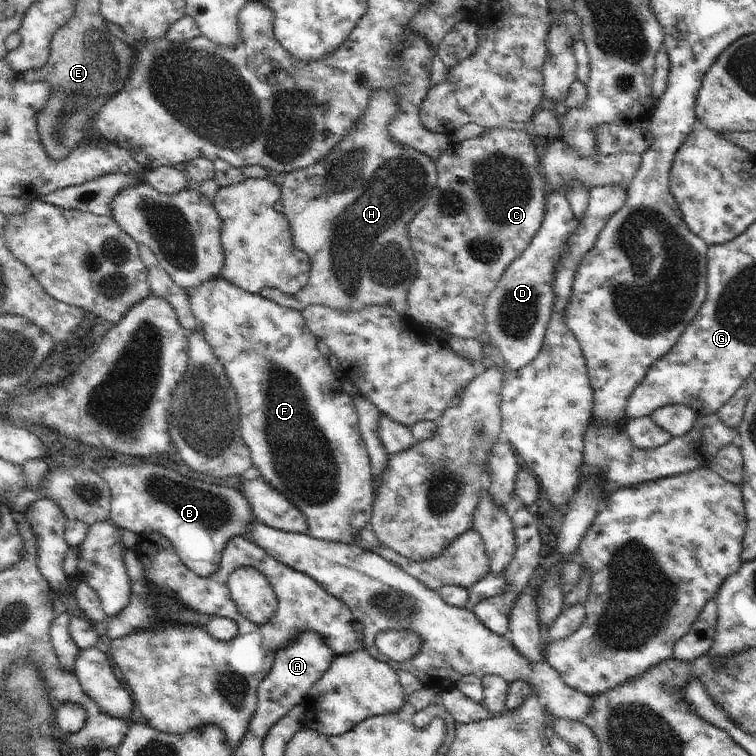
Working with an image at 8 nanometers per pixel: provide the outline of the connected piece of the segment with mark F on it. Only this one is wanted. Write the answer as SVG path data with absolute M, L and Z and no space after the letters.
M221 277L212 278L212 280L204 282L202 286L190 288L185 292L189 299L191 314L204 330L204 339L210 344L210 348L212 348L214 356L218 358L218 362L224 366L224 370L230 378L230 384L236 390L236 398L238 398L238 406L240 406L240 435L249 449L251 460L257 466L260 476L266 482L270 482L276 490L280 490L288 500L292 500L292 504L306 516L308 524L306 534L311 538L328 542L354 544L354 538L360 537L360 532L369 525L372 517L376 491L374 489L370 456L364 438L360 433L358 414L353 398L343 390L337 372L330 367L329 360L322 356L318 350L316 346L317 339L312 335L300 311L279 306L259 294L246 292Z

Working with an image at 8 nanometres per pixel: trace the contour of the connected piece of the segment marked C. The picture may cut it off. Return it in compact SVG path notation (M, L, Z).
M492 126L478 138L451 143L436 160L436 186L428 203L412 220L409 238L417 261L416 278L408 292L408 317L415 324L453 336L480 339L486 328L484 306L498 280L528 248L546 216L550 191L537 144L525 130Z

